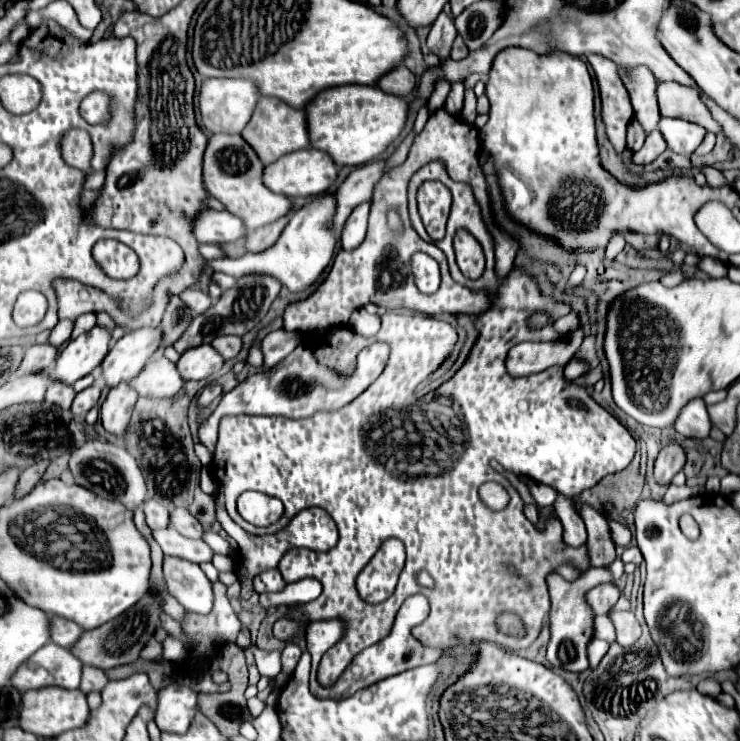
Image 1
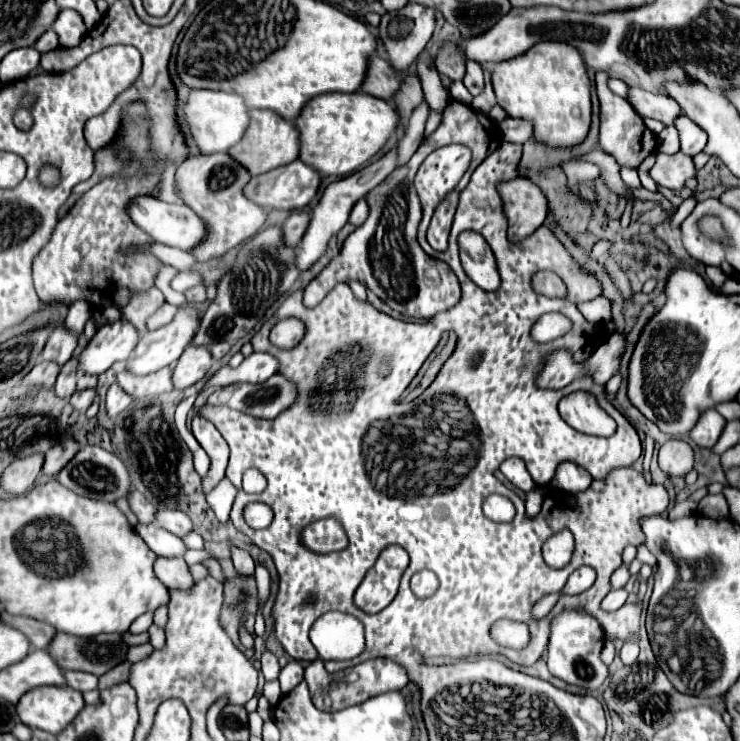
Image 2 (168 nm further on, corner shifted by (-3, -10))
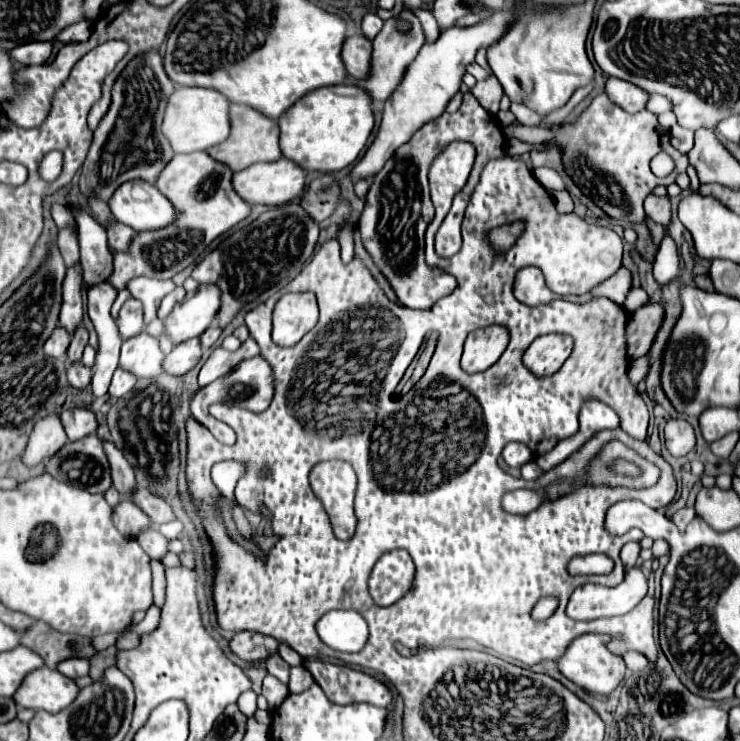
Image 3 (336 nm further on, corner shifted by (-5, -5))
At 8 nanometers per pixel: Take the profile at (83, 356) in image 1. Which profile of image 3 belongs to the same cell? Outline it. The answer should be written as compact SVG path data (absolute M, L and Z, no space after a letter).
M129 298L121 306L119 318L115 322L119 326L121 340L133 338L135 334L141 334L143 332L143 308L141 308L141 302L135 300L135 298Z

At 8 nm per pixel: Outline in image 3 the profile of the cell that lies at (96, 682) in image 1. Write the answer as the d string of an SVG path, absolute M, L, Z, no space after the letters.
M69 658L69 660L59 662L57 670L63 676L75 680L75 678L81 678L81 676L87 676L89 674L89 660L85 660L85 658Z

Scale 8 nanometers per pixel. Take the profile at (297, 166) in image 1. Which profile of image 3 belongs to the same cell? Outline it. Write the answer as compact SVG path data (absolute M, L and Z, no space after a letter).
M281 158L277 162L253 164L235 172L233 186L237 194L249 204L283 206L305 190L305 170L295 162Z

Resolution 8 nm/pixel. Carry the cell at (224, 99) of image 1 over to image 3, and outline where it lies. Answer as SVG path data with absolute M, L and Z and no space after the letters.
M179 86L169 98L165 118L163 118L163 134L167 136L167 140L171 142L175 152L207 150L215 144L227 140L227 134L231 134L229 106L231 106L231 102L219 90Z

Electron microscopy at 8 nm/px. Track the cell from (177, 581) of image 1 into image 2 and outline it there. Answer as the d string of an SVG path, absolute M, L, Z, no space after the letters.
M157 557L155 575L169 589L185 589L185 587L193 585L193 577L191 577L183 557Z

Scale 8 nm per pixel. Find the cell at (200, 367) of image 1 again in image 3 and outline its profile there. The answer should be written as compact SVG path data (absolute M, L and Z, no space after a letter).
M191 338L187 342L177 344L171 354L167 354L163 368L167 374L171 376L185 376L189 370L193 370L197 366L197 362L201 360L201 342L199 338Z

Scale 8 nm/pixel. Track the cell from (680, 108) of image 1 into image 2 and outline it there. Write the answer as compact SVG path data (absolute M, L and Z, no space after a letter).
M629 89L627 93L627 101L631 103L631 107L641 115L641 117L653 117L663 121L665 125L673 125L675 117L681 113L681 107L677 101L673 101L671 97L665 95L655 95L643 89Z

